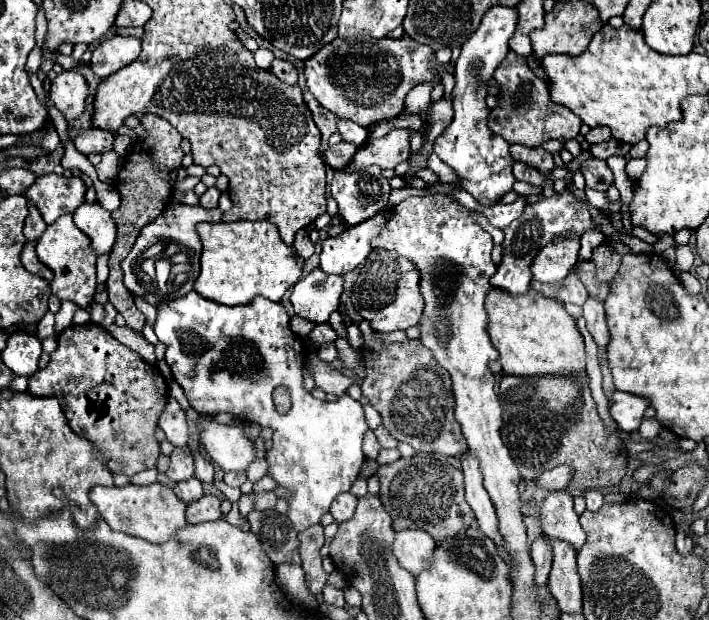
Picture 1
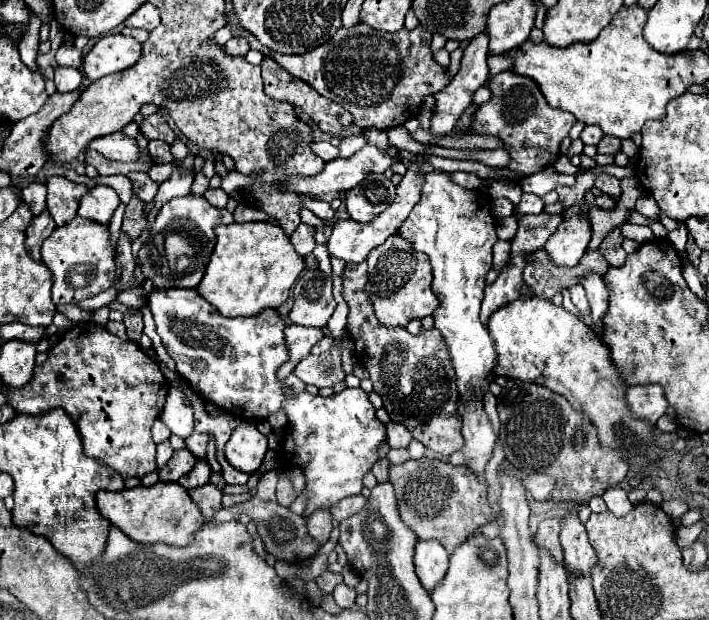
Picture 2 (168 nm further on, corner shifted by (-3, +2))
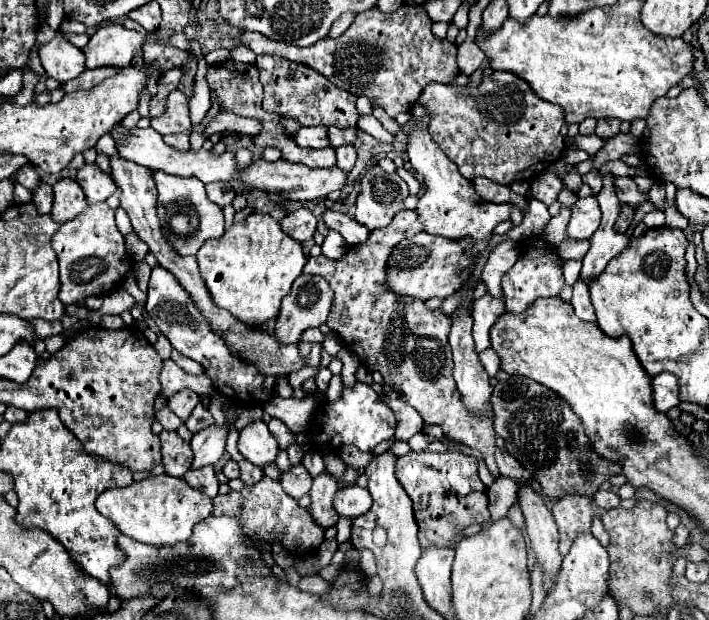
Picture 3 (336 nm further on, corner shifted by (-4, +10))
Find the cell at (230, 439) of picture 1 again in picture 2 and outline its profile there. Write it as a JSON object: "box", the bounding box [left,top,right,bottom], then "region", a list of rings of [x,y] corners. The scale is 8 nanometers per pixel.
{"box":[225,422,267,474],"region":[[[249,422],[237,426],[225,446],[225,456],[229,464],[247,474],[253,474],[261,466],[265,454],[267,454],[267,436],[261,434],[255,428],[255,424]]]}

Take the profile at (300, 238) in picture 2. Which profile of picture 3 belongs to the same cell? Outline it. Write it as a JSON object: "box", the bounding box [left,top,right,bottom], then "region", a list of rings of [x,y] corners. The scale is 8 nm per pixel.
{"box":[280,208,316,244],"region":[[[298,208],[296,212],[290,212],[282,222],[280,222],[282,230],[292,236],[294,240],[298,240],[300,244],[310,240],[316,232],[316,216],[308,210],[308,208]]]}

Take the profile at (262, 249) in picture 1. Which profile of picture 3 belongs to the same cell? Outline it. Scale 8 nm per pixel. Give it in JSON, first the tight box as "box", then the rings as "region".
{"box":[196,212,306,326],"region":[[[258,212],[232,224],[222,238],[208,240],[196,254],[196,260],[214,304],[248,326],[262,326],[278,314],[282,298],[290,292],[292,282],[306,264],[300,242],[284,234],[270,214]]]}

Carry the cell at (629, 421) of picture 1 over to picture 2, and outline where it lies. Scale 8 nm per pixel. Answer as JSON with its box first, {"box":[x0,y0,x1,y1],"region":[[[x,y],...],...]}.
{"box":[627,384,669,424],"region":[[[659,384],[647,386],[629,386],[627,390],[627,404],[635,418],[643,418],[655,424],[669,408],[665,398],[665,390]]]}

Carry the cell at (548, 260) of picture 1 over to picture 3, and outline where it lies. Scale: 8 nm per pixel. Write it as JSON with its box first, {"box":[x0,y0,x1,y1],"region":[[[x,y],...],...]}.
{"box":[566,196,600,240],"region":[[[594,196],[580,198],[572,206],[572,218],[566,228],[566,236],[570,240],[586,240],[590,238],[600,224],[600,208]]]}

